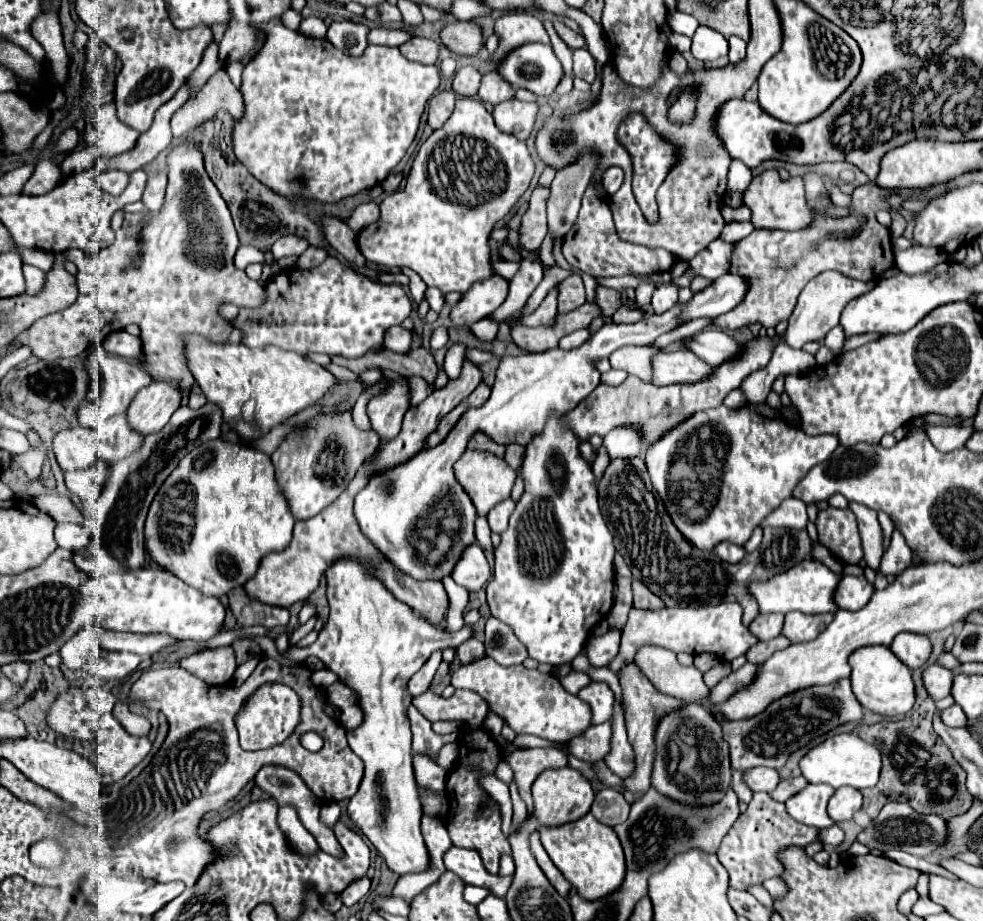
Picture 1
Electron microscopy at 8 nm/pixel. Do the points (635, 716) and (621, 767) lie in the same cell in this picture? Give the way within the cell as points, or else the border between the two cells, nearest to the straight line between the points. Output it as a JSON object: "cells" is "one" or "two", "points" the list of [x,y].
{"cells":"two","points":[[622,702],[625,713],[625,726],[627,727],[627,738],[634,752],[635,765],[634,770],[631,770],[631,774],[626,778],[622,778]]}

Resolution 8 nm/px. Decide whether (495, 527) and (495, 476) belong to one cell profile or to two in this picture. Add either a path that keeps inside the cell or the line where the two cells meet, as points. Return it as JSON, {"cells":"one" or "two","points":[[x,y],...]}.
{"cells":"two","points":[[487,516],[488,513],[494,507],[496,507],[496,505],[499,505],[502,501],[505,501],[507,498],[510,498]]}

